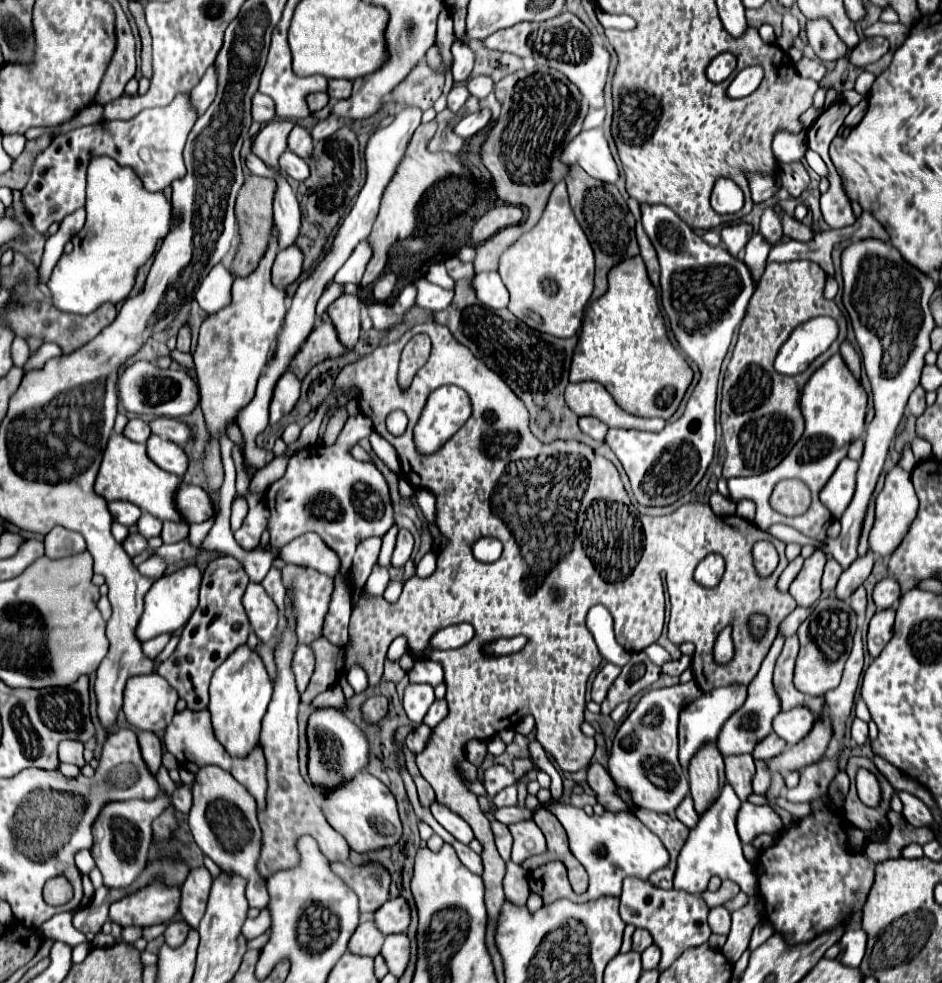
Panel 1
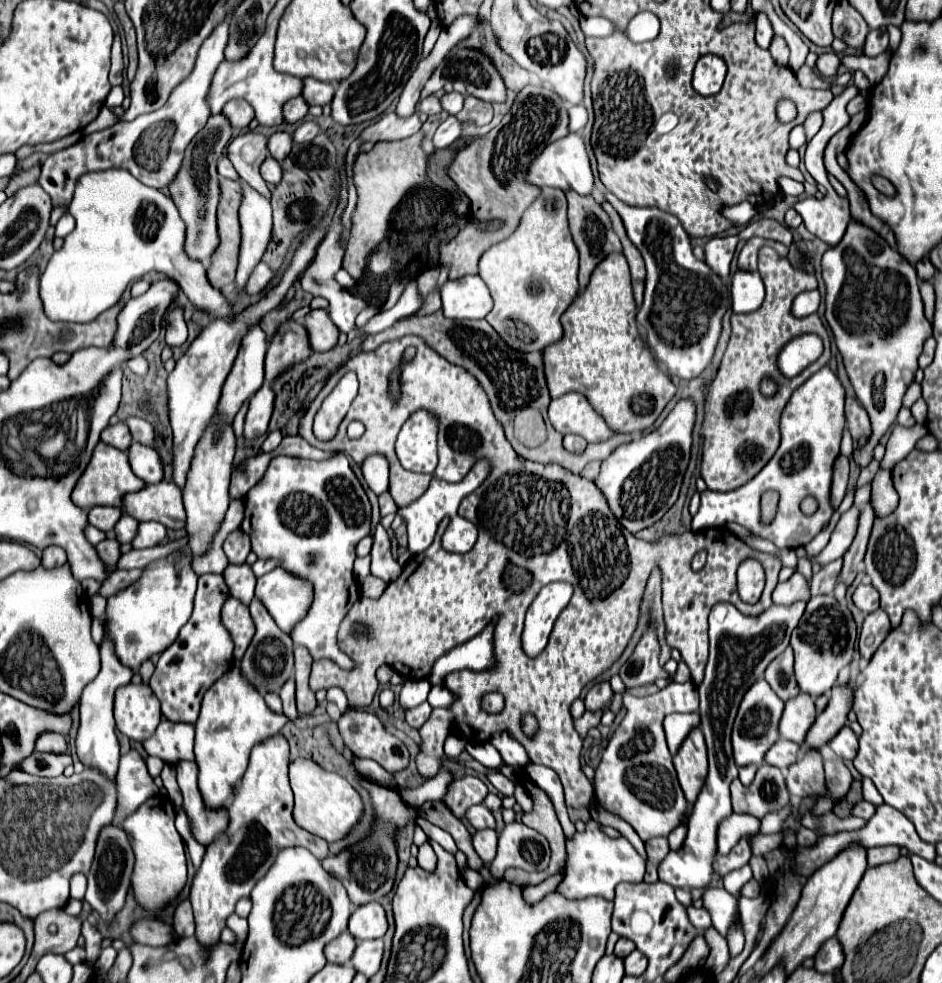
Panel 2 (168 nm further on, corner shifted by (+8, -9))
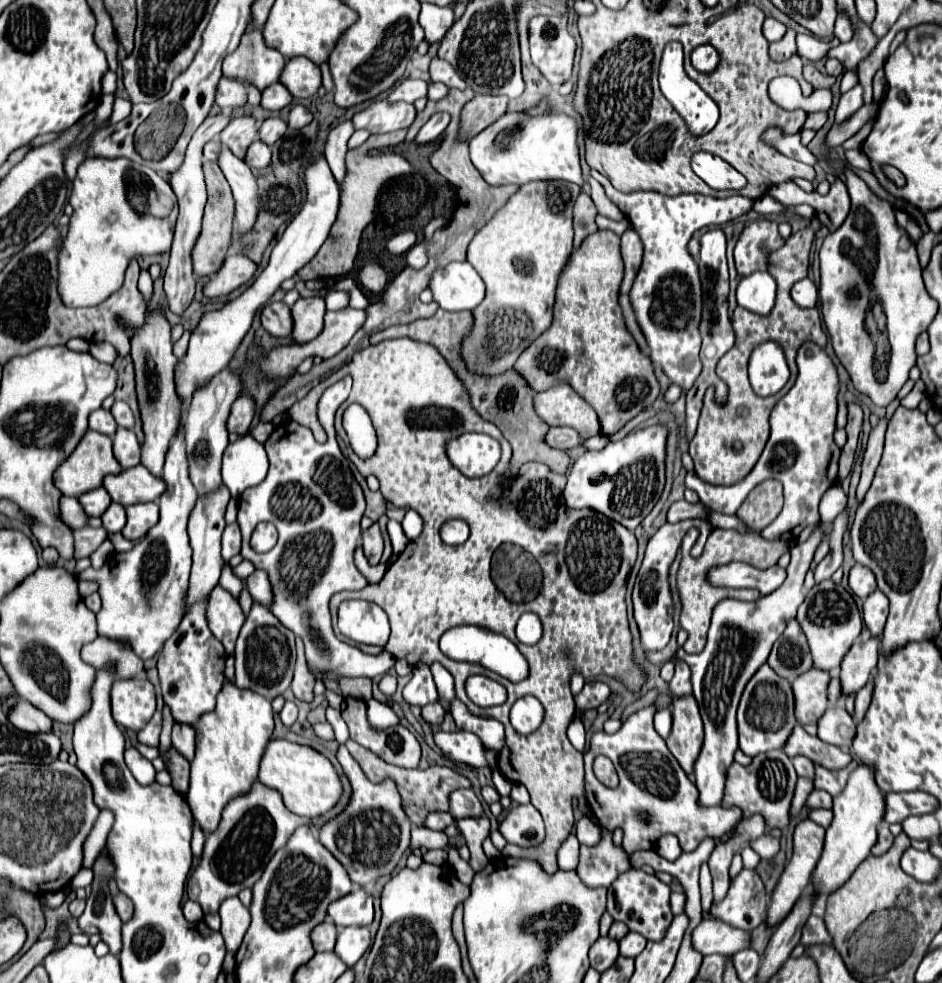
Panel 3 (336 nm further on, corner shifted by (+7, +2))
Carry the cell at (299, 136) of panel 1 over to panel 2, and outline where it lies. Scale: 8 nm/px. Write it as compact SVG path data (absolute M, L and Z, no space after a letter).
M279 131L279 133L273 133L269 139L267 139L267 149L271 153L271 157L275 157L277 161L285 159L291 151L291 135L285 133L285 131Z

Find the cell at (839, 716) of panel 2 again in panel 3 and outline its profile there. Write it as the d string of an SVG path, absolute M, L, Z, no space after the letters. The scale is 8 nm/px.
M870 638L868 642L856 642L850 652L844 656L840 682L842 682L842 698L856 694L872 676L872 670L878 662L878 640Z

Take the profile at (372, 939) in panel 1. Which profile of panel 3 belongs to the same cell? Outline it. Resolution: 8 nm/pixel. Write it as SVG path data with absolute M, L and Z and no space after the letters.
M326 920L320 926L316 926L316 930L312 932L312 942L314 942L314 950L316 952L330 952L336 946L336 938L338 938L338 926L334 926L334 922Z

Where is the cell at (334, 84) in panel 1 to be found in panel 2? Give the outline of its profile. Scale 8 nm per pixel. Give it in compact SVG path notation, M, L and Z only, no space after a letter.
M313 77L303 79L301 97L305 99L307 105L321 105L323 107L323 105L331 103L333 93L335 93L335 87L331 83L323 83L323 81L317 81Z

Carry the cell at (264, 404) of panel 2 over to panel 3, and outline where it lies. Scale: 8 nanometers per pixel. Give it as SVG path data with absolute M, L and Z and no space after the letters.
M244 394L240 396L232 410L230 410L230 418L228 418L228 430L230 432L236 432L240 436L244 436L250 426L252 426L252 420L256 416L256 400L250 396L250 394Z

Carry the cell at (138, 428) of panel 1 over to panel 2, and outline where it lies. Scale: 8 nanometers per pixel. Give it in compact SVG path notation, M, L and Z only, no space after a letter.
M119 421L117 425L109 425L109 427L101 433L101 441L107 443L107 445L117 447L117 449L121 449L121 451L127 451L127 447L129 447L129 443L131 443L133 439L131 439L131 433L129 433L127 425Z

